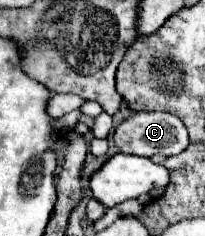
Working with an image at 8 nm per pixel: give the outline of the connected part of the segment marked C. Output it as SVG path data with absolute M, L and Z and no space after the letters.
M136 112L128 120L124 120L114 132L114 144L120 152L136 154L136 156L154 156L166 154L174 156L180 154L188 146L188 132L182 120L168 112Z

